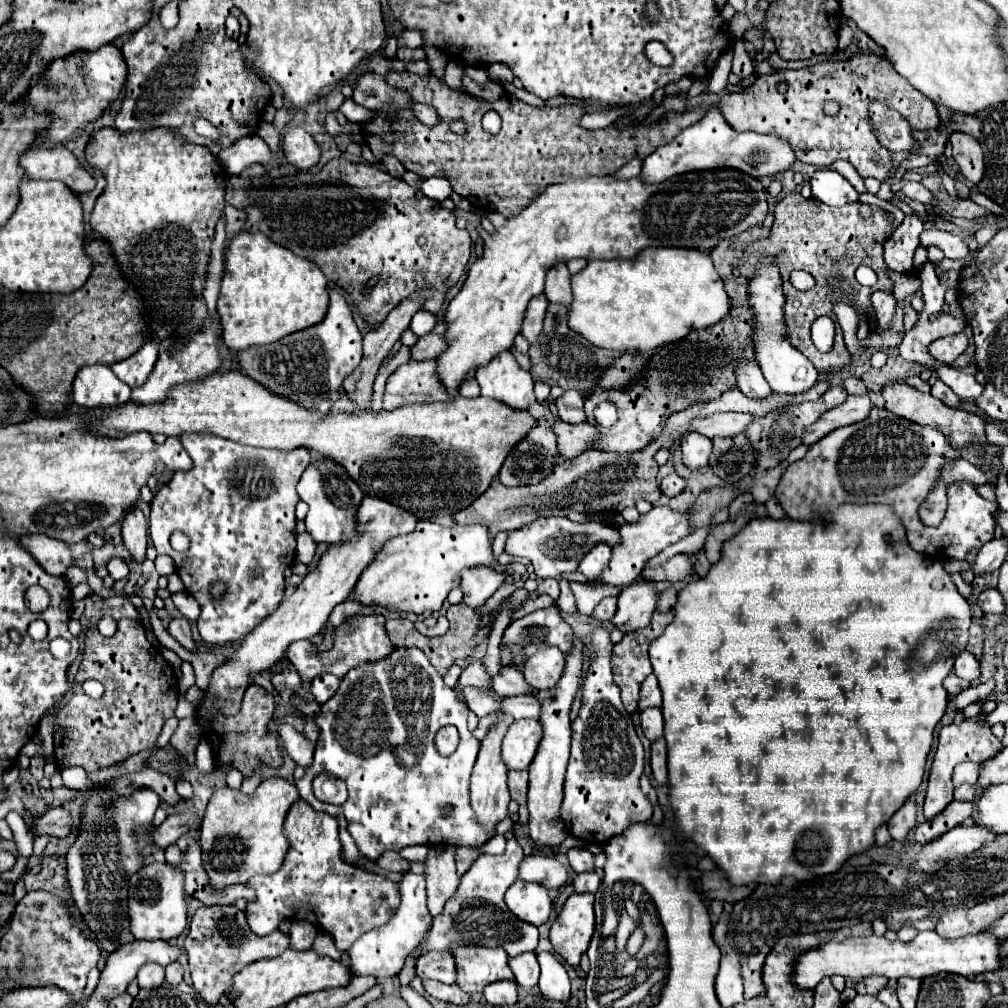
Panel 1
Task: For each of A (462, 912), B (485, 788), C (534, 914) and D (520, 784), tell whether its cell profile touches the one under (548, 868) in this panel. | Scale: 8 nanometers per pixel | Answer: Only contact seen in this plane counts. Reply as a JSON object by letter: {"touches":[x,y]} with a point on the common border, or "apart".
{"A":{"touches":[519,866]},"B":"apart","C":{"touches":[533,881]},"D":"apart"}

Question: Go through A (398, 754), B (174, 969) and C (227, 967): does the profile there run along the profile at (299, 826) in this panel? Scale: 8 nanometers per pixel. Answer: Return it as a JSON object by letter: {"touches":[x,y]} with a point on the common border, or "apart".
{"A":{"touches":[316,809]},"B":"apart","C":{"touches":[253,930]}}

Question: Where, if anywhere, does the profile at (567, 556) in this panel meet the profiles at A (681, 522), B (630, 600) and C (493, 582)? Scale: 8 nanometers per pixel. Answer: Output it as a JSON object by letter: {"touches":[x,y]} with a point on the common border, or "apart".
{"A":{"touches":[620,537]},"B":"apart","C":"apart"}

